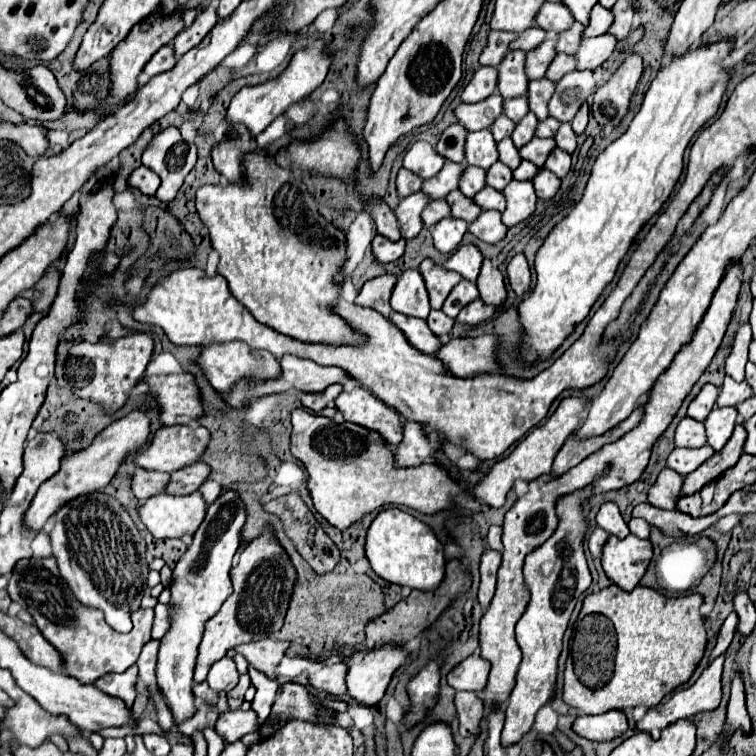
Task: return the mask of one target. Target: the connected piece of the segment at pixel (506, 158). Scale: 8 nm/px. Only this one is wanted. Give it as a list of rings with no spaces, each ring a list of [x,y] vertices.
[[[503,138],[499,144],[497,144],[497,148],[499,148],[499,160],[503,162],[503,164],[507,164],[509,168],[517,168],[519,164],[521,164],[521,156],[519,156],[519,150],[517,150],[517,146],[513,144],[513,140],[511,138]]]

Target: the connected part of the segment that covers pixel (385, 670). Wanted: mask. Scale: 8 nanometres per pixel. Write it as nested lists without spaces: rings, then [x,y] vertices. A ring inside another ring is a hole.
[[[383,644],[383,648],[375,648],[375,652],[369,652],[361,662],[355,662],[349,666],[347,694],[365,706],[377,704],[385,696],[387,684],[391,682],[395,670],[399,670],[407,662],[407,658],[409,658],[409,652],[405,650],[403,644]]]

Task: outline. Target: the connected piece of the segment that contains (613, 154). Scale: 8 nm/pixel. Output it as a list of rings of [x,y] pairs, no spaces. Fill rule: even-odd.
[[[717,40],[711,44],[699,44],[695,48],[689,48],[683,54],[667,56],[663,66],[659,68],[657,76],[653,78],[645,100],[641,104],[639,114],[629,124],[627,132],[619,136],[613,144],[609,144],[595,160],[591,178],[587,182],[585,194],[575,204],[575,208],[549,232],[543,246],[537,252],[535,258],[535,272],[537,280],[531,290],[531,296],[527,296],[519,304],[519,316],[521,324],[527,332],[525,350],[521,352],[523,362],[535,362],[549,358],[555,348],[561,346],[561,342],[571,334],[573,326],[581,322],[603,288],[615,278],[615,272],[619,268],[619,262],[631,248],[633,238],[641,230],[641,226],[661,210],[665,200],[671,196],[679,176],[683,174],[683,154],[691,142],[691,138],[703,128],[703,124],[713,118],[719,110],[721,98],[731,82],[733,70],[723,66],[723,60],[733,52],[735,40]]]

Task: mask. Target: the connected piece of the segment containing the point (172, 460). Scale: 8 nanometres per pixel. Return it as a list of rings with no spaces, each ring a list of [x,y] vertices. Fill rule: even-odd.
[[[163,426],[153,436],[147,450],[135,458],[145,470],[175,472],[187,464],[195,464],[207,450],[211,432],[205,426]]]

